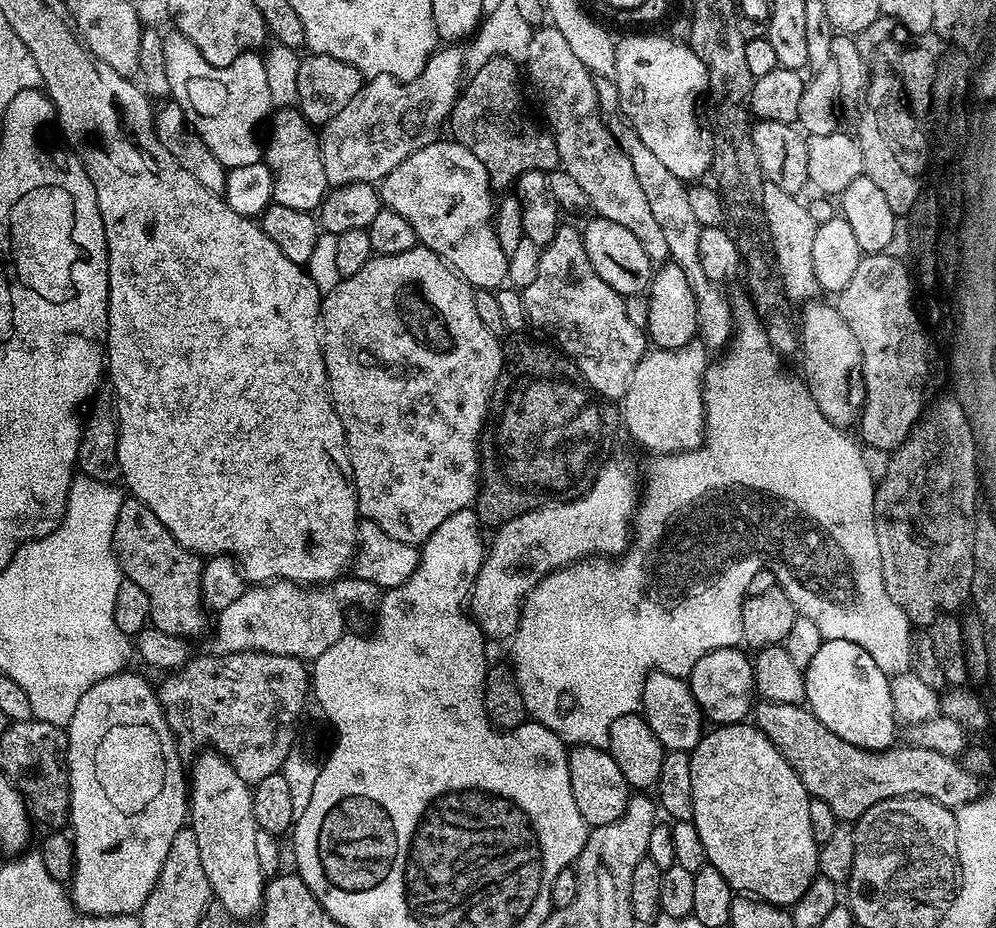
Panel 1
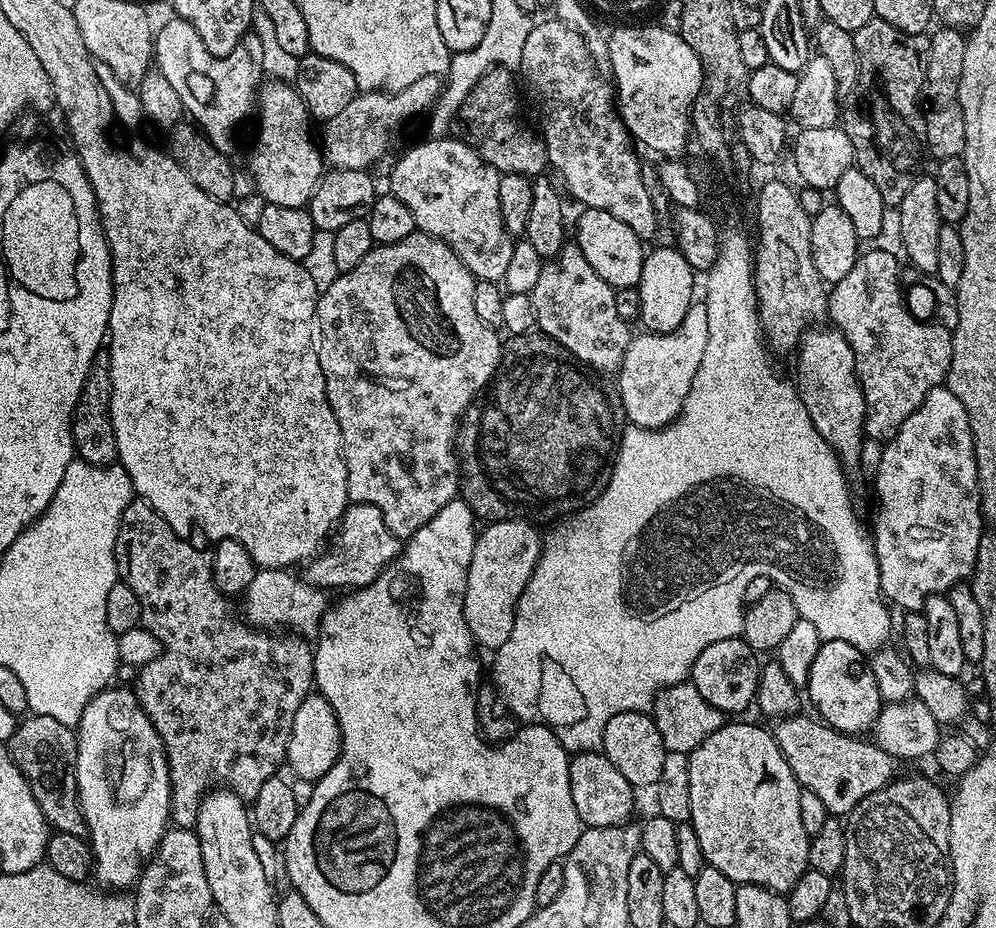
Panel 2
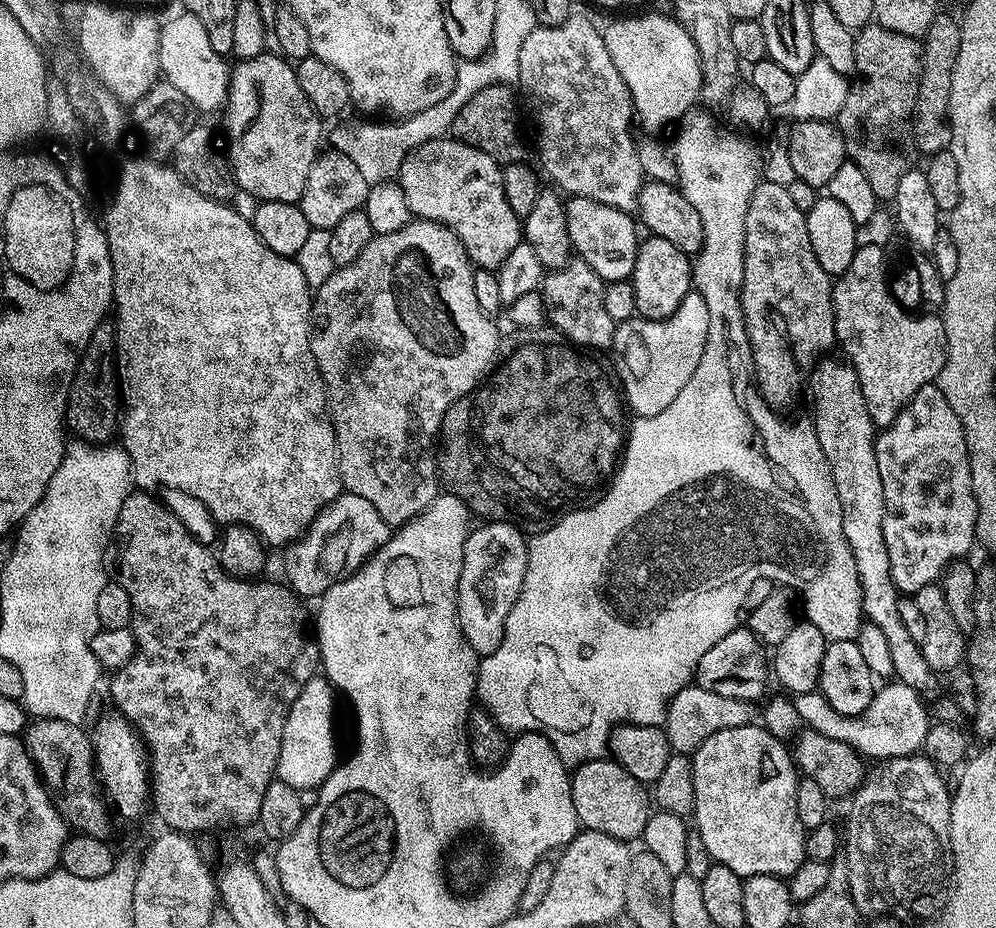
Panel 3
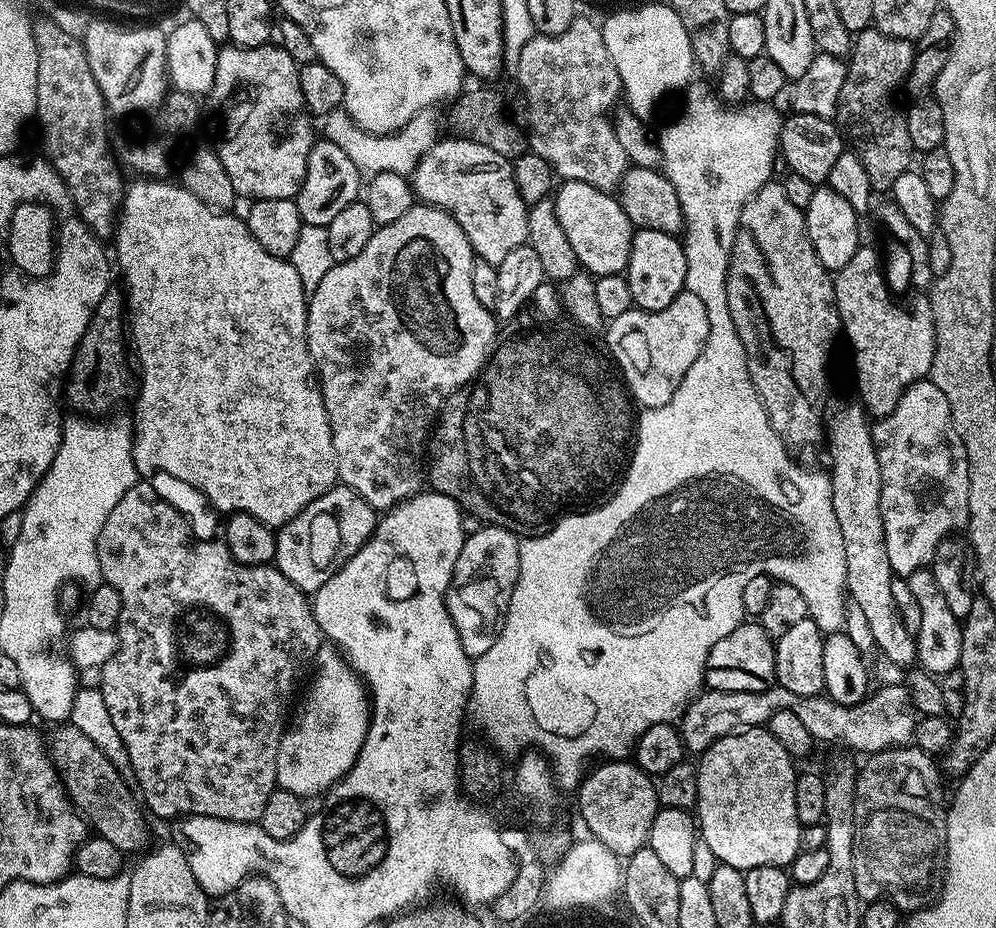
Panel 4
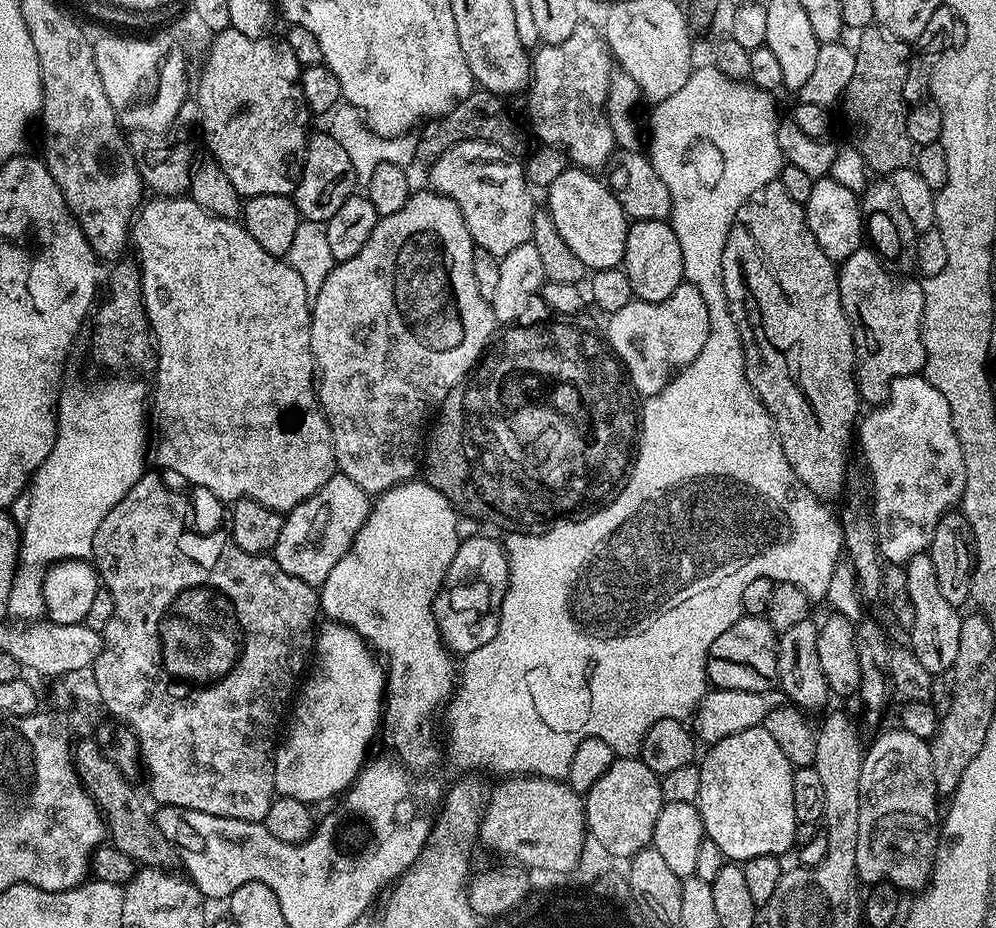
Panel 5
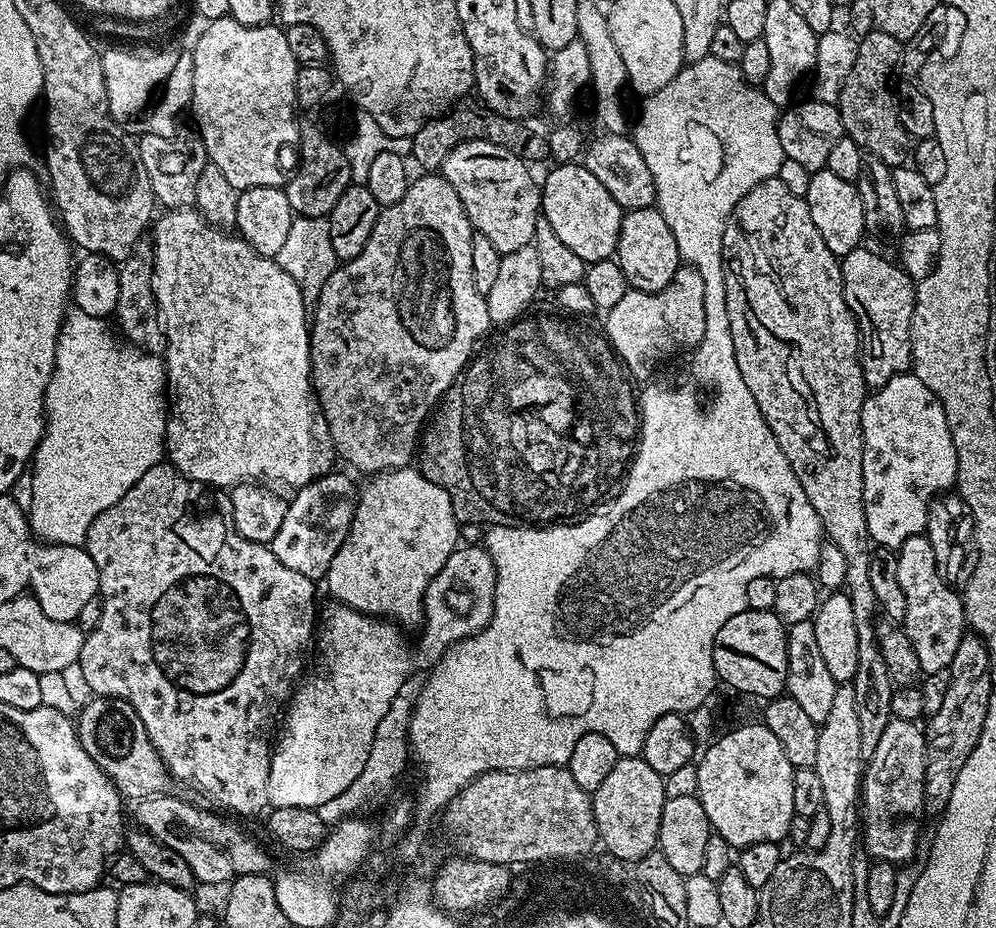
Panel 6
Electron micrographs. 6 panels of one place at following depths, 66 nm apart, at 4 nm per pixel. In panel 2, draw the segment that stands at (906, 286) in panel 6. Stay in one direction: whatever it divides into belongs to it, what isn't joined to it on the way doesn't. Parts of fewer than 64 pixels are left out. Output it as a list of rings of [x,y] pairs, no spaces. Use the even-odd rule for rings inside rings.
[[[882,250],[861,251],[856,257],[850,274],[837,284],[831,285],[828,293],[827,319],[844,336],[856,356],[856,371],[861,388],[864,390],[864,434],[869,441],[887,442],[902,430],[902,422],[922,406],[922,398],[930,390],[941,387],[947,378],[951,366],[954,336],[937,322],[920,321],[913,318],[905,304],[905,293],[900,288],[901,261],[893,254]]]

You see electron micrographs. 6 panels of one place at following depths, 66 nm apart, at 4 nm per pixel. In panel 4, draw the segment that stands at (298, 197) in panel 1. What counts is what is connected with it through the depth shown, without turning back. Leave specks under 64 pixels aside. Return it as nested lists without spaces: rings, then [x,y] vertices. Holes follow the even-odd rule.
[[[276,42],[253,48],[224,47],[228,48],[222,49],[220,53],[216,52],[214,56],[216,69],[210,91],[212,108],[216,111],[214,147],[218,158],[222,158],[222,166],[226,166],[230,182],[234,182],[237,197],[248,196],[249,201],[270,198],[295,200],[306,178],[306,162],[314,143],[314,117],[306,106],[306,98],[302,98],[302,82],[297,62]]]

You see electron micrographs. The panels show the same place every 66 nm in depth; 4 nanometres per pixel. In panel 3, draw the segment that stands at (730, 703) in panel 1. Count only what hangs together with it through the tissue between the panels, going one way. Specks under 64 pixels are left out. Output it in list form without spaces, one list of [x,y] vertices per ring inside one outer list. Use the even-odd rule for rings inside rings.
[[[736,626],[725,631],[722,642],[714,642],[696,667],[695,683],[710,694],[722,694],[722,698],[734,698],[756,702],[770,684],[770,660],[765,645],[746,626]]]

